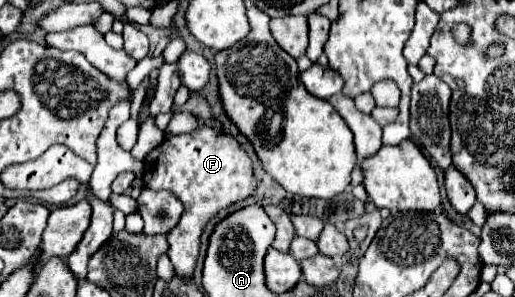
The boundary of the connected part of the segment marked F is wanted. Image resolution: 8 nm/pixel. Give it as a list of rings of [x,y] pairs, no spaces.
[[[210,127],[196,129],[196,133],[188,135],[168,137],[160,147],[152,149],[144,159],[144,185],[154,191],[166,189],[174,193],[184,205],[180,221],[166,235],[170,245],[168,257],[176,273],[182,277],[192,277],[200,249],[200,235],[208,219],[220,209],[254,195],[256,189],[252,161],[240,149],[240,143],[234,137],[222,135]]]

